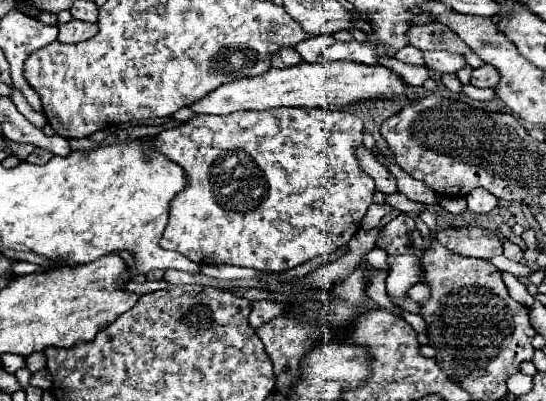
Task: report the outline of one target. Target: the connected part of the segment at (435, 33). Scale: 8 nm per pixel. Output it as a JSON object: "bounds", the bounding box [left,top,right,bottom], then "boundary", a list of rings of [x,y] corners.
{"bounds":[406,21,472,55],"boundary":[[[438,21],[424,23],[424,25],[414,25],[406,33],[410,45],[414,45],[420,51],[436,51],[436,49],[446,49],[450,53],[464,55],[472,51],[456,33],[452,33],[448,27],[444,27]]]}

